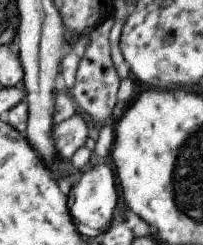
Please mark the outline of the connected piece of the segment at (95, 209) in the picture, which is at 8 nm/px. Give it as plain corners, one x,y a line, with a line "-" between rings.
98,163
74,187
71,215
92,229
106,229
118,205
116,179
108,163

